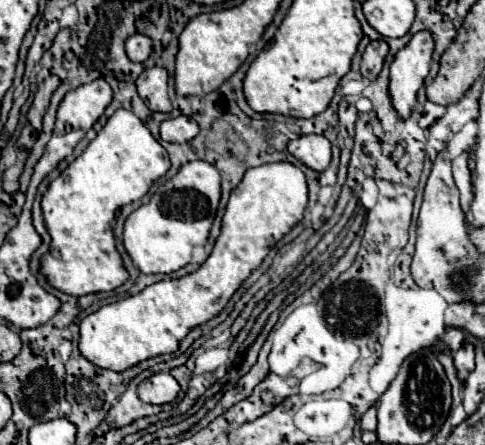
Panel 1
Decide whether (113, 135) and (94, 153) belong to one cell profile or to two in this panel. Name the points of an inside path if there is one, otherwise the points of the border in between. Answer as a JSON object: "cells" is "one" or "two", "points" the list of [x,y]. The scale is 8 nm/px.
{"cells":"one","points":[[104,144]]}

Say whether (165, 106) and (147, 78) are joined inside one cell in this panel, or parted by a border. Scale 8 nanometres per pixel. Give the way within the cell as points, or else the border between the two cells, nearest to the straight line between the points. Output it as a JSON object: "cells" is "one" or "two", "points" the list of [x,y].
{"cells":"one","points":[[163,88]]}

